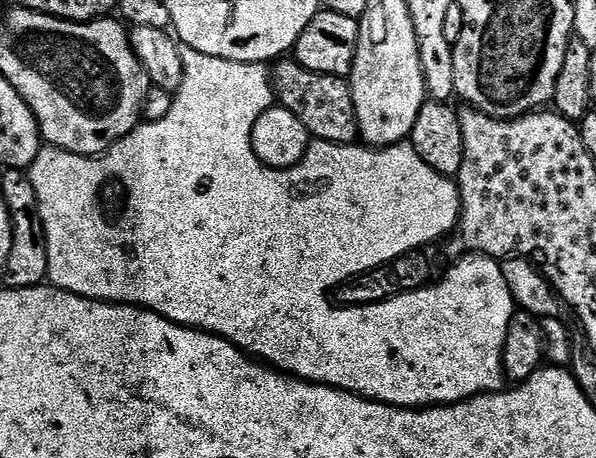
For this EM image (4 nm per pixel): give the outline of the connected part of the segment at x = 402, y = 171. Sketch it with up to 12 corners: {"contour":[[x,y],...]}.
{"contour":[[254,63],[28,171],[59,290],[406,408],[502,389],[501,262],[408,141],[253,156]]}

